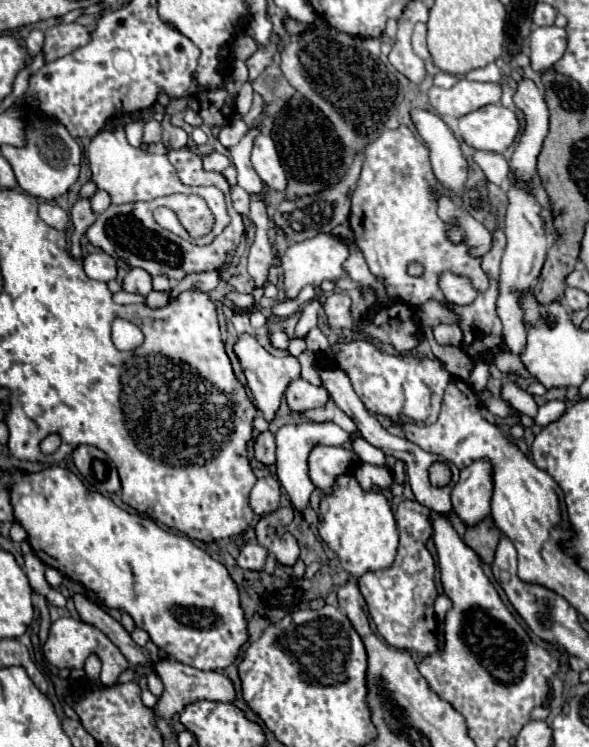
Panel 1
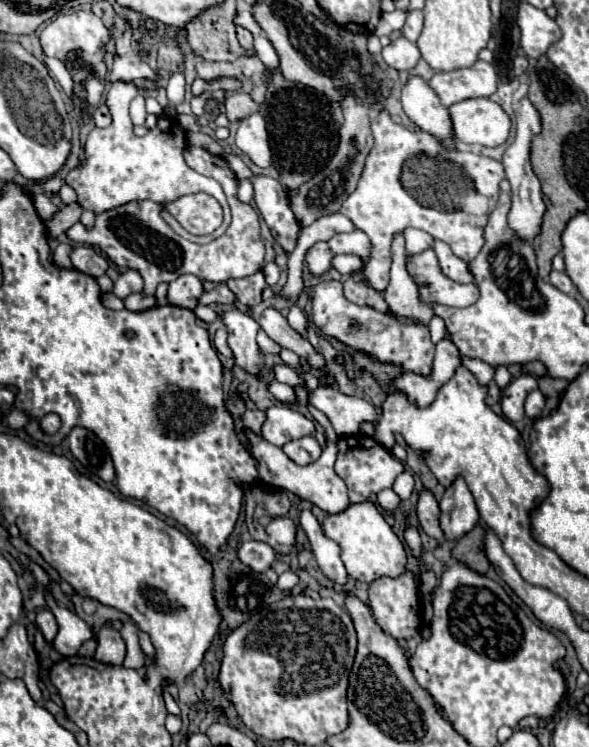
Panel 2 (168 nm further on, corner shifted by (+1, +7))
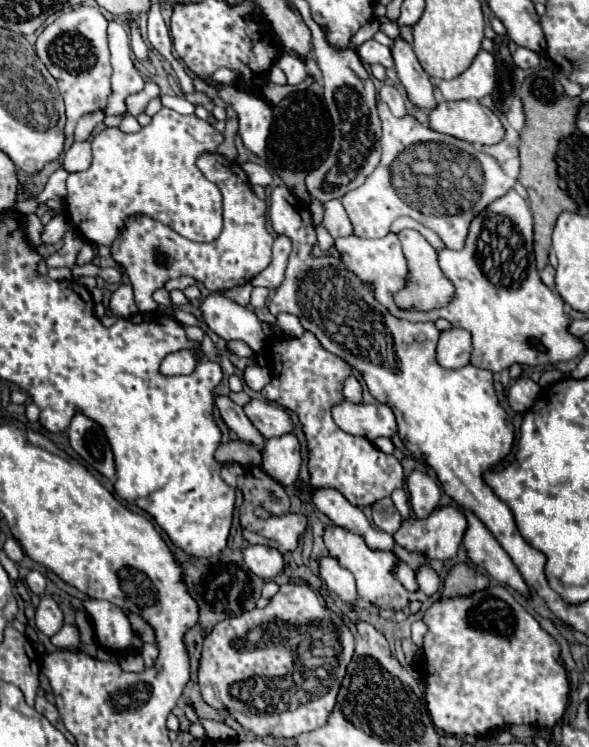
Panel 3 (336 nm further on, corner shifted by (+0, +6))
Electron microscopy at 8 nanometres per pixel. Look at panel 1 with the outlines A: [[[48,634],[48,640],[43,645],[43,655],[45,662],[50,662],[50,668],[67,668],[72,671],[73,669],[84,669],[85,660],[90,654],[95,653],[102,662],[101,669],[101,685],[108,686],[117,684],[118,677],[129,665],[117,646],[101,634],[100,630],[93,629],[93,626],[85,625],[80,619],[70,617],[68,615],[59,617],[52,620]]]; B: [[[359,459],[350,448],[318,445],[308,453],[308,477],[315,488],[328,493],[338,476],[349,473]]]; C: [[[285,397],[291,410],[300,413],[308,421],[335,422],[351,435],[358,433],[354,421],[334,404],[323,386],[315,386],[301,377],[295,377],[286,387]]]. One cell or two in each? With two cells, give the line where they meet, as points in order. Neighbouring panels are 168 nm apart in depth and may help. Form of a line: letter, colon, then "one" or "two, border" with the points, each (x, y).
A: one
B: one
C: two, border (330, 398), (323, 406), (305, 409), (300, 413)

